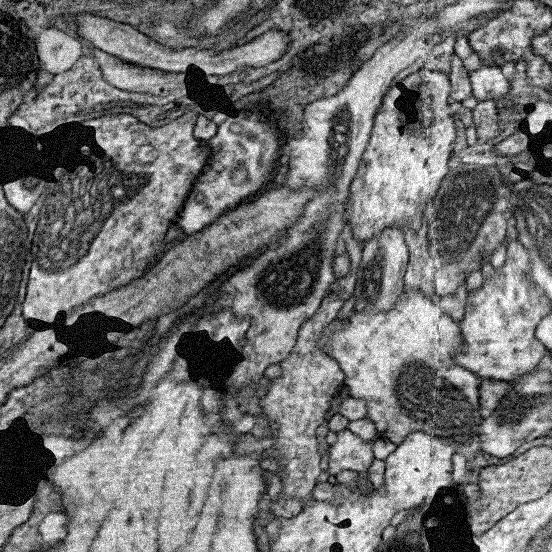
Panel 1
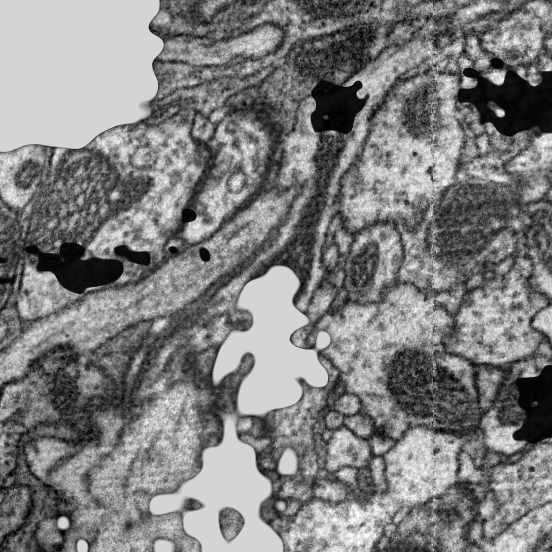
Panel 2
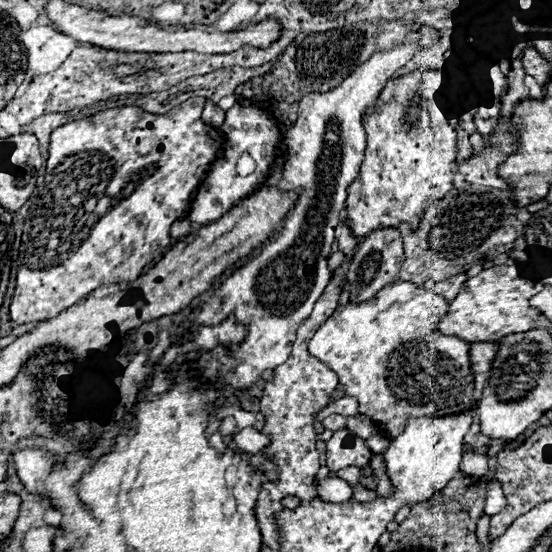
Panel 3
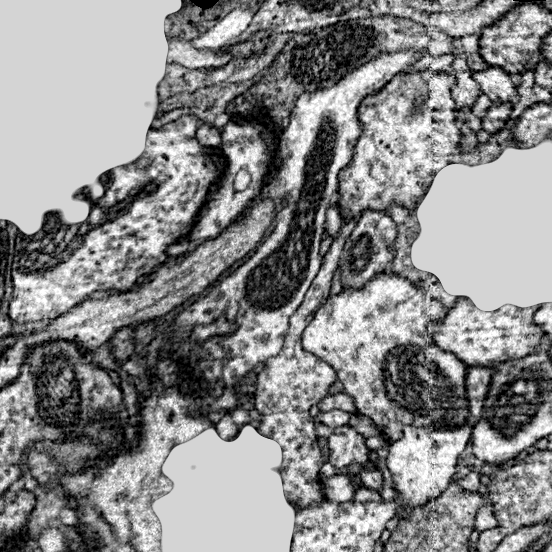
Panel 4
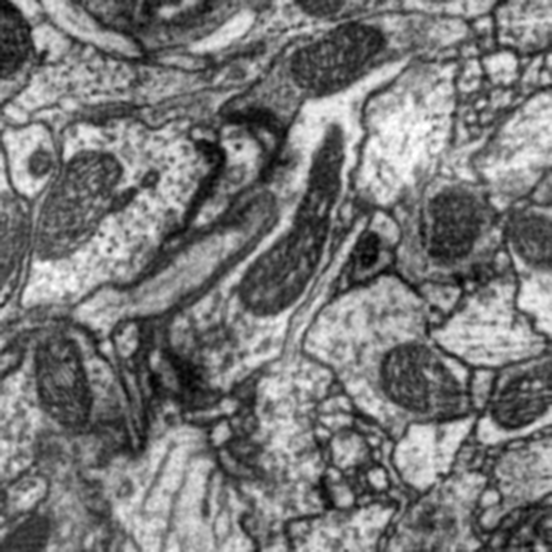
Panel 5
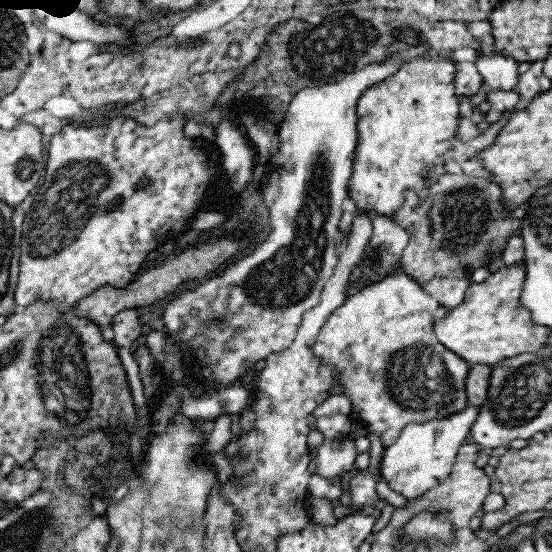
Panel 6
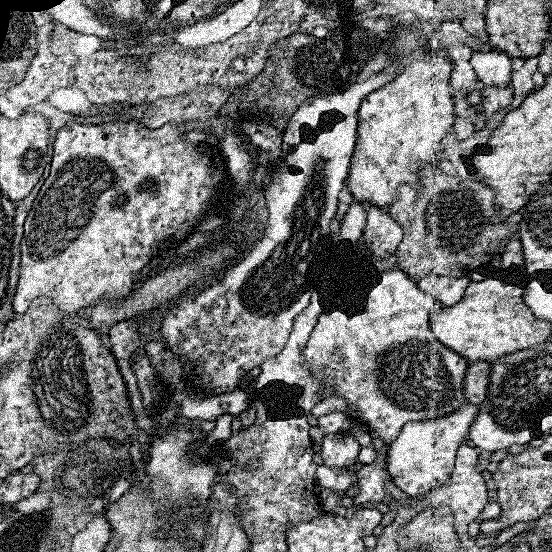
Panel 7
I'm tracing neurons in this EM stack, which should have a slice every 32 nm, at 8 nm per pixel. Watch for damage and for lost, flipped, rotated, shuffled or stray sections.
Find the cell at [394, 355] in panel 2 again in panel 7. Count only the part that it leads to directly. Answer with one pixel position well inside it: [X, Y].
[375, 346]

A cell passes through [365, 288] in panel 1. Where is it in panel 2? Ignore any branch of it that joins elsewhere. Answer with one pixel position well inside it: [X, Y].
[372, 266]

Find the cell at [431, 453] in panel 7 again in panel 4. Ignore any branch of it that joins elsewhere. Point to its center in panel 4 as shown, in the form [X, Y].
[423, 464]

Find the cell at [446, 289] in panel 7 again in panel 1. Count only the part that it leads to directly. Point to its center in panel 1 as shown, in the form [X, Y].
[455, 307]

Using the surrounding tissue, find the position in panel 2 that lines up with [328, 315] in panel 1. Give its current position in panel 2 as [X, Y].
[319, 311]

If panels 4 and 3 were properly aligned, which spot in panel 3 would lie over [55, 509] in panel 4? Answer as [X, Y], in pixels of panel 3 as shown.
[42, 509]

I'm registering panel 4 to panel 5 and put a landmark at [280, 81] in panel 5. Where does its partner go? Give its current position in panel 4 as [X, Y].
[279, 78]

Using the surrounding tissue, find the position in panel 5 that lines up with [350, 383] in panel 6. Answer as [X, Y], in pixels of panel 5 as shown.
[343, 382]

